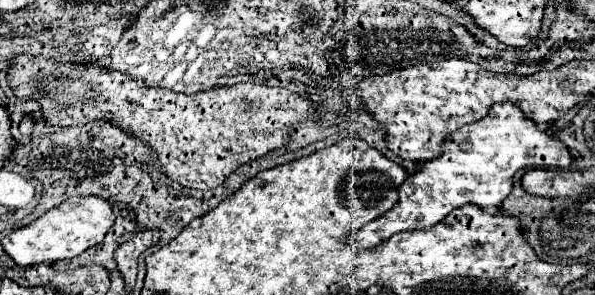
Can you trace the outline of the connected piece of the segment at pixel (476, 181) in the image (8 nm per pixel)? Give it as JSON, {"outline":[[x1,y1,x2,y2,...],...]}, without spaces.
{"outline":[[495,103,489,113,475,123,463,125,449,133,443,141,439,157,425,161,397,189,399,201,385,215,369,221,349,237,349,243,361,249,377,247,391,235,407,229,429,229,447,217,453,209,473,203,481,209,499,207,513,189,513,175,527,167,557,167,571,165,569,149,555,137,539,131,533,121,525,119,513,103]]}

